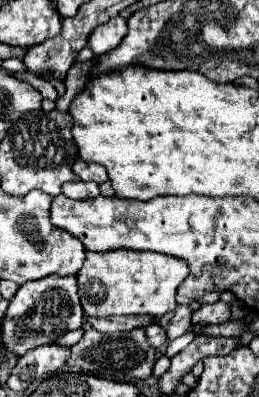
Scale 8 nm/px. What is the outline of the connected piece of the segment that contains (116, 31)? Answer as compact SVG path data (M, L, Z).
M115 16L91 32L89 48L93 50L95 56L105 54L105 52L113 50L123 40L125 34L127 34L127 20L121 16Z

